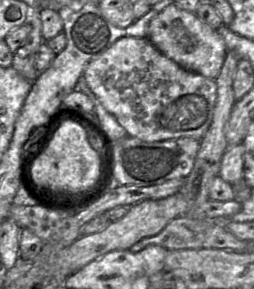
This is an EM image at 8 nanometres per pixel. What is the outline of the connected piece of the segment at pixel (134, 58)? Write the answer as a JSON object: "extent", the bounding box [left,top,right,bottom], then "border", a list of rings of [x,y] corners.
{"extent":[82,37,217,142],"border":[[[121,37],[88,63],[82,77],[104,108],[126,130],[128,136],[147,142],[180,137],[192,137],[200,141],[210,126],[217,98],[215,79],[181,67],[160,52],[147,37]]]}

